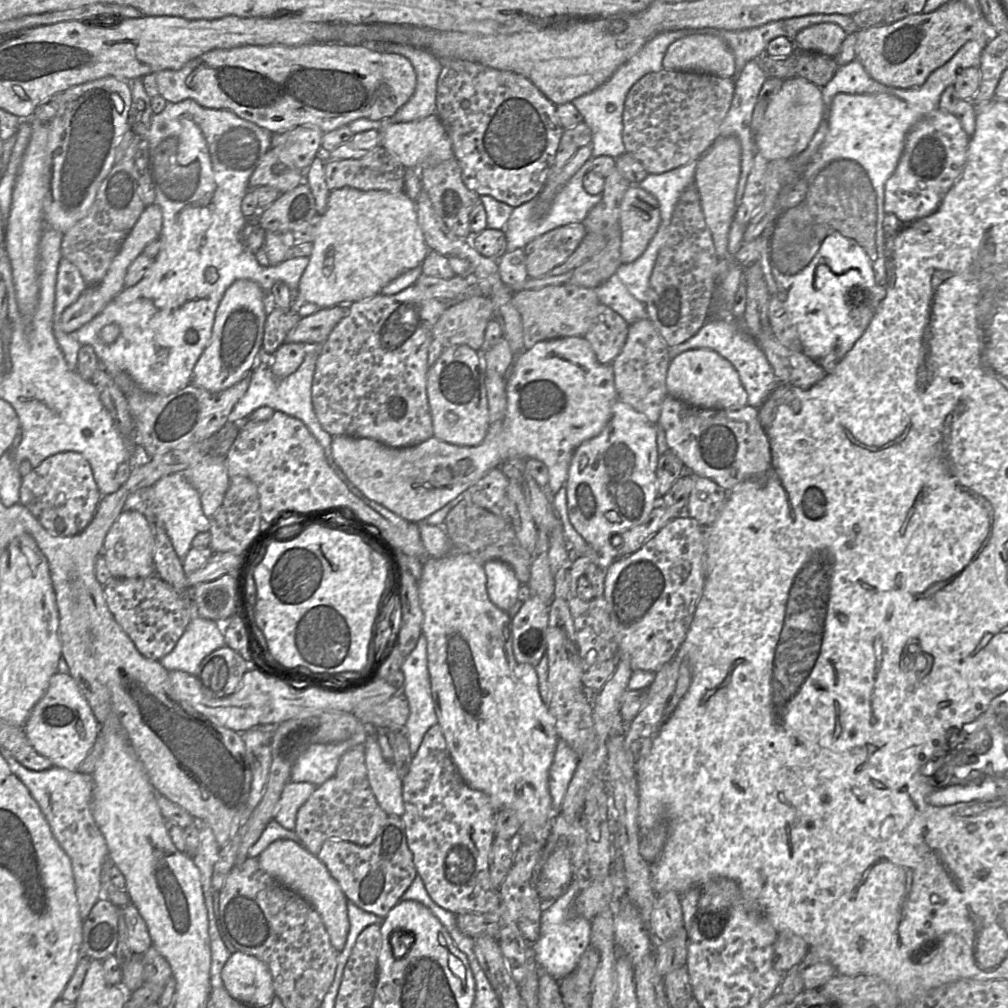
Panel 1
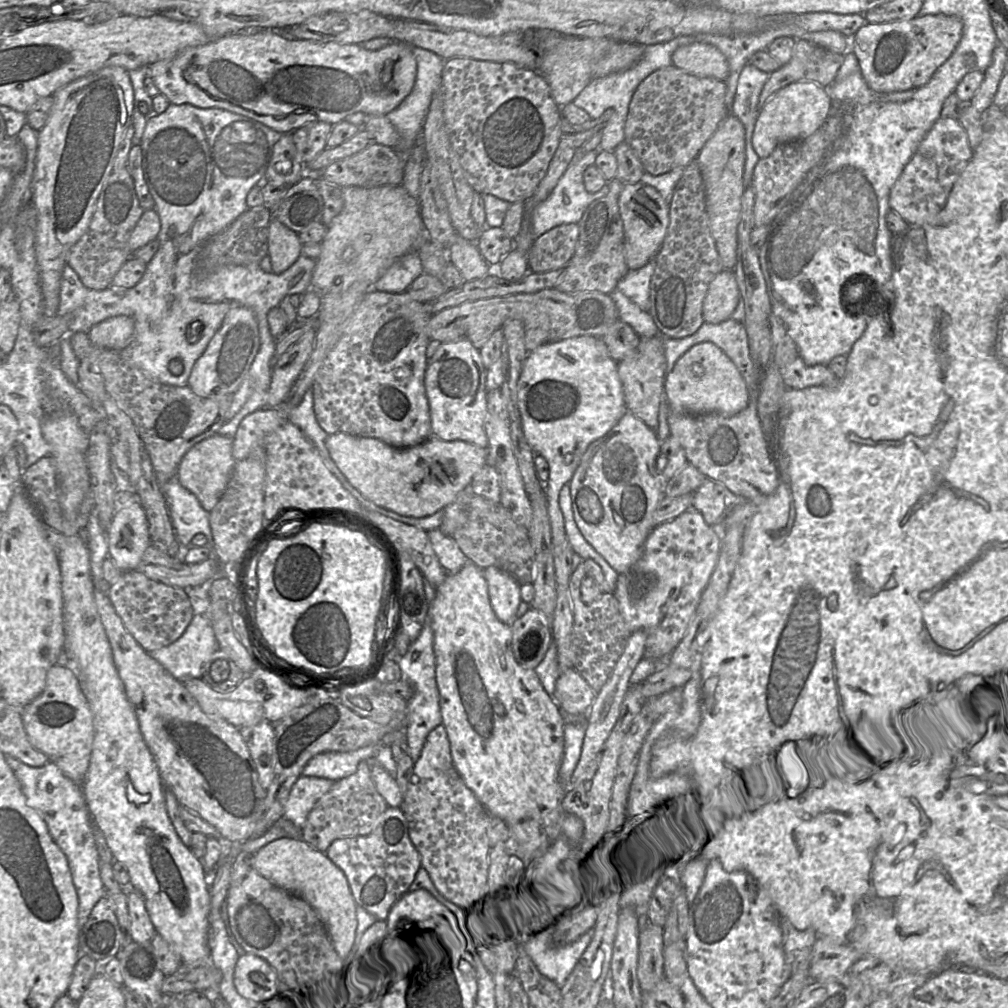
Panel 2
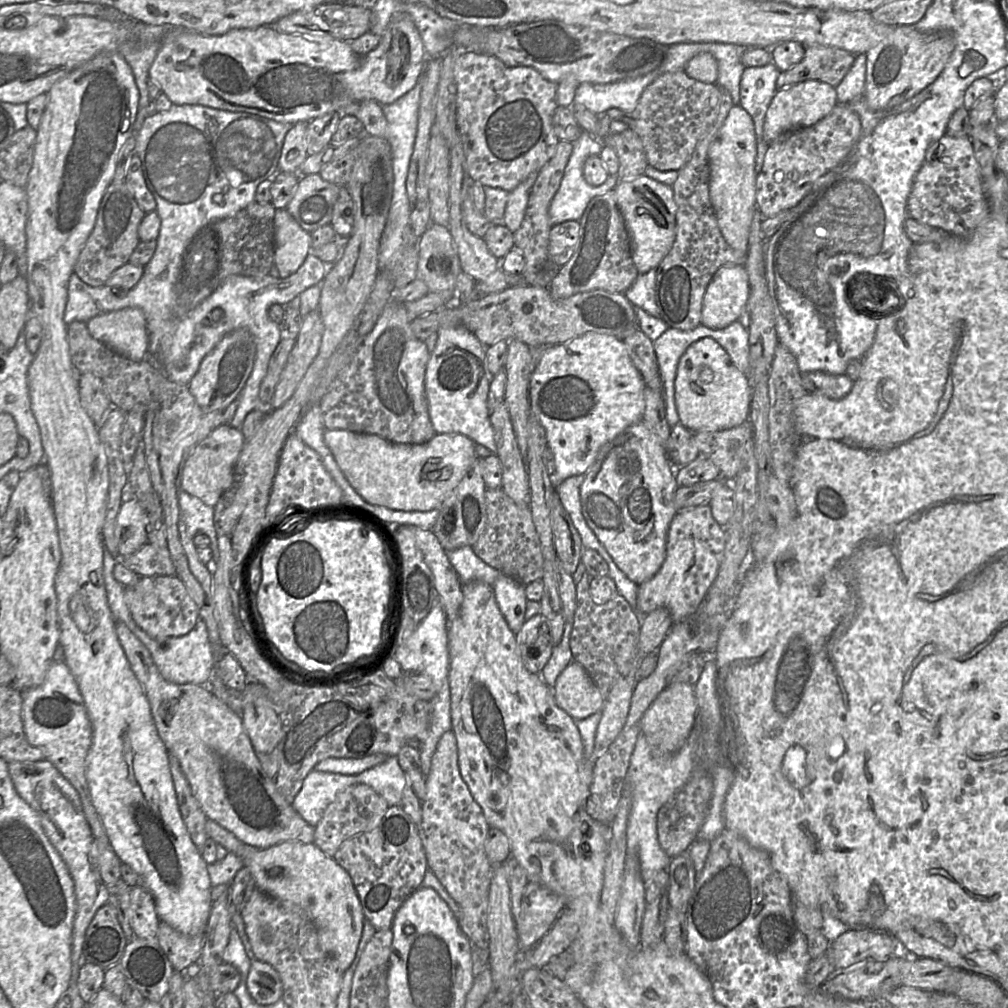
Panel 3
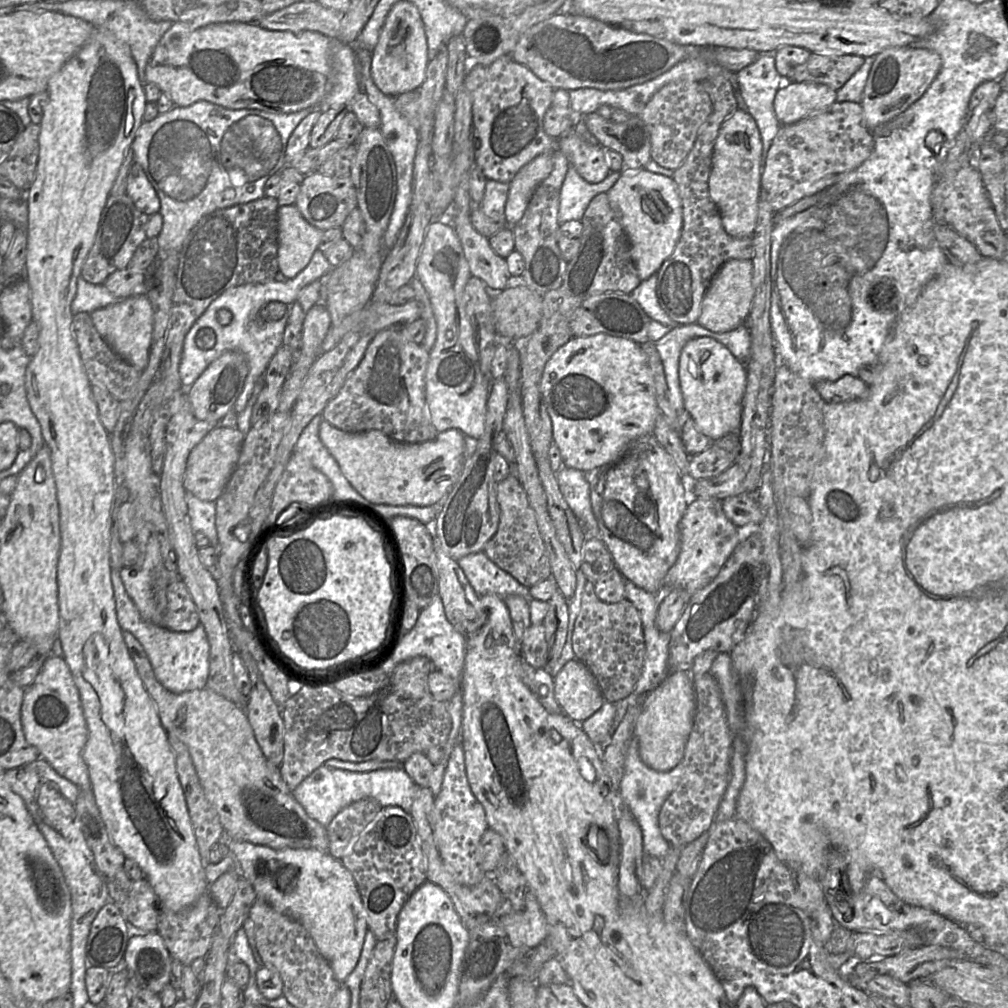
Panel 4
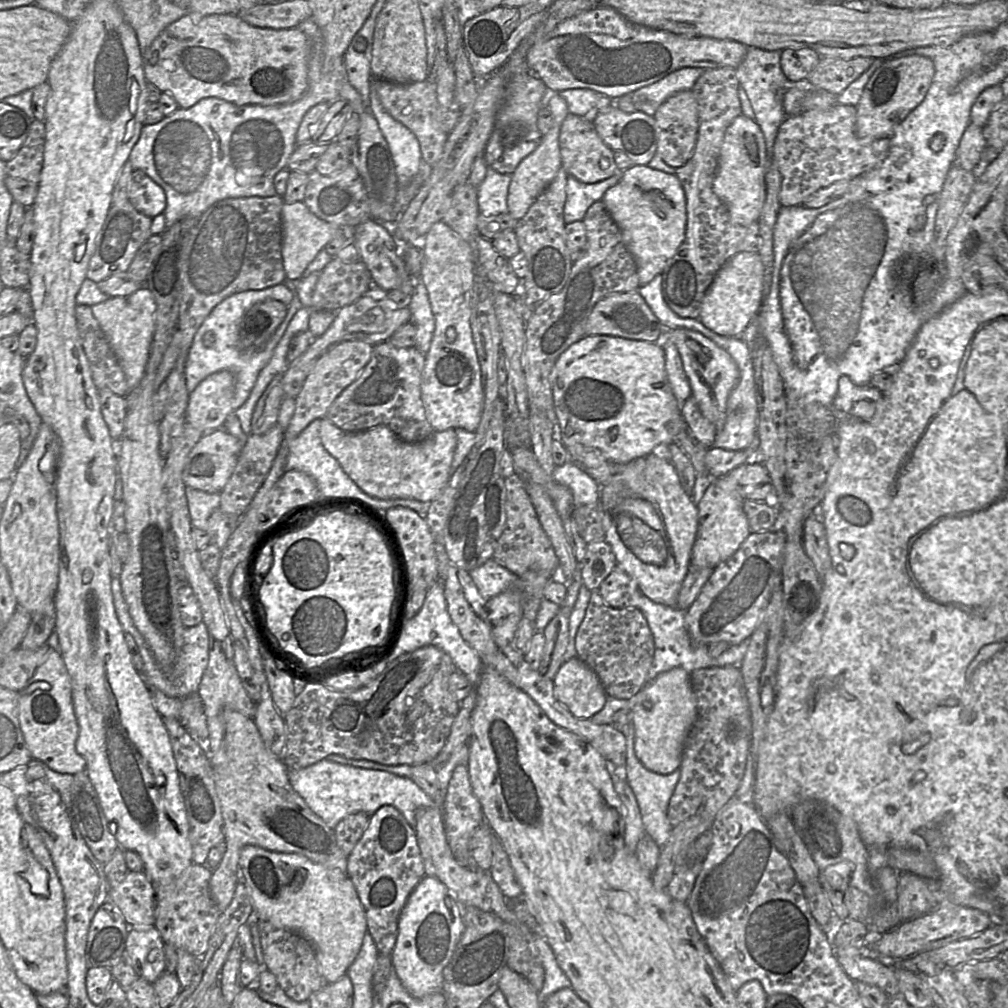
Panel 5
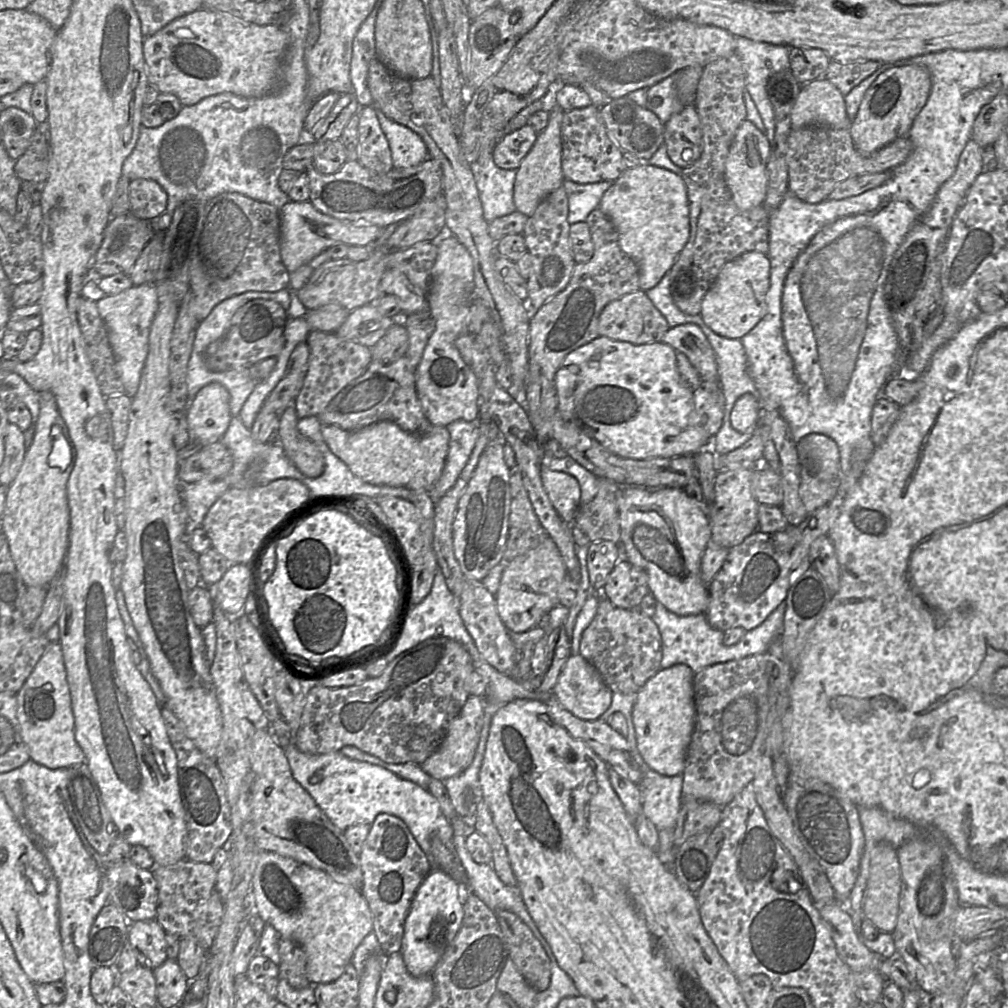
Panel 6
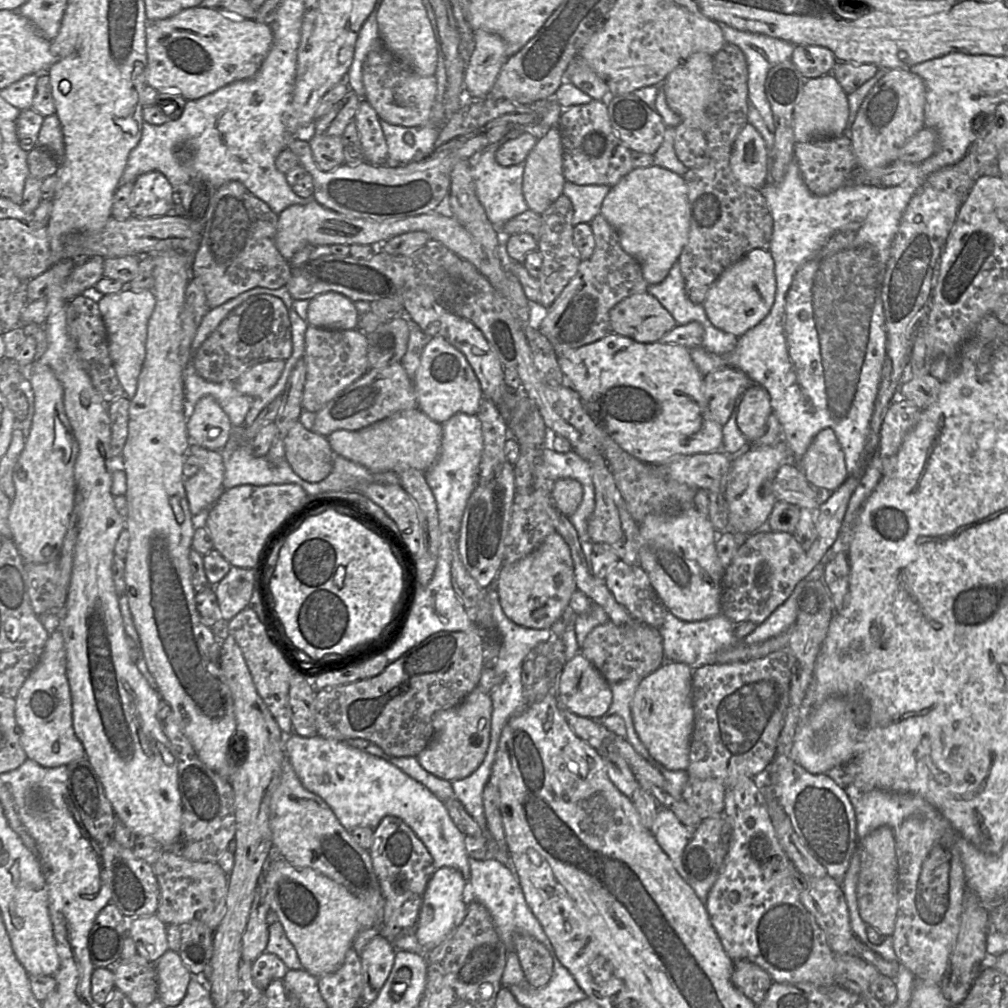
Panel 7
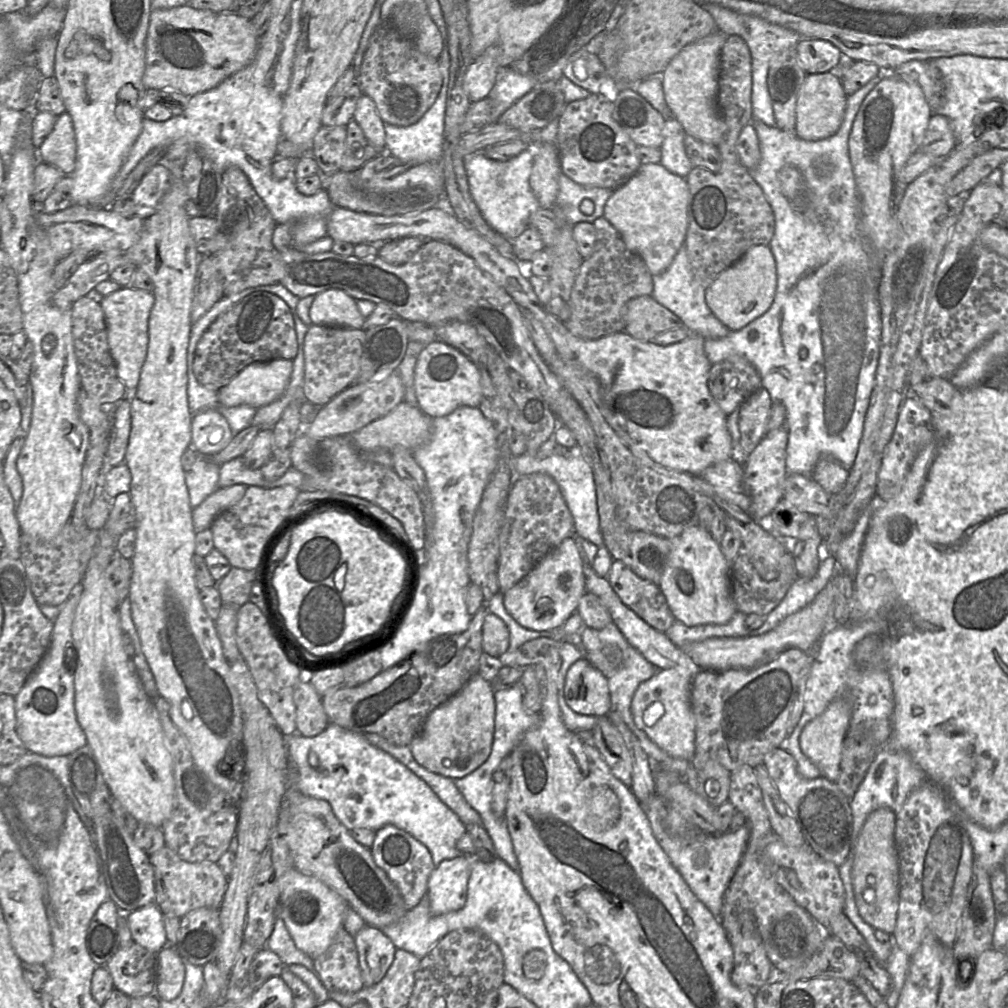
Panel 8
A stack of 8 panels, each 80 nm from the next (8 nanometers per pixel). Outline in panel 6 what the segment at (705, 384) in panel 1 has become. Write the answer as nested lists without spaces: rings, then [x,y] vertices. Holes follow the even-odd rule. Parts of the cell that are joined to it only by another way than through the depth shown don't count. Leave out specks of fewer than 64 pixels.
[[[687,323],[669,328],[662,342],[688,358],[702,383],[719,383],[715,352],[699,326]]]

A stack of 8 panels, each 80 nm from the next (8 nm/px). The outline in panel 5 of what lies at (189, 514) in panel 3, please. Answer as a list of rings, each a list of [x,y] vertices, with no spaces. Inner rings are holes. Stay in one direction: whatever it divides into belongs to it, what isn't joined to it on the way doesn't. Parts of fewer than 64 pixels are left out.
[[[190,487],[185,488],[191,525],[207,531],[210,515],[219,509],[220,493],[207,493]]]

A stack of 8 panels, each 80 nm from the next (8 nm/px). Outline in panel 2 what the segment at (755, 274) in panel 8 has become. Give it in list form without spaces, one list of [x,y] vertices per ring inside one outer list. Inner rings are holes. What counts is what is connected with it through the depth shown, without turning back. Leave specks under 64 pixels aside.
[[[722,269],[710,282],[703,300],[703,321],[718,324],[731,319],[740,298],[734,270]]]

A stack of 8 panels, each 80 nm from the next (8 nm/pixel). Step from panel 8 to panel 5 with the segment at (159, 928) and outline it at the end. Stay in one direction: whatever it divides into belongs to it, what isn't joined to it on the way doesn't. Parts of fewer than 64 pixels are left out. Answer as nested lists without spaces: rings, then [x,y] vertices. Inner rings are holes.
[[[129,927],[125,946],[125,959],[138,977],[153,984],[165,972],[164,941],[155,927]]]

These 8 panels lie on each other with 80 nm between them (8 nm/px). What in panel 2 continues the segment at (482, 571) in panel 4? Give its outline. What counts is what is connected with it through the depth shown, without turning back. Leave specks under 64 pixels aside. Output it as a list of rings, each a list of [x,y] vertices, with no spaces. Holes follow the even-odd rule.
[[[440,529],[427,532],[441,565],[448,573],[458,572],[470,561],[452,537],[443,534]]]

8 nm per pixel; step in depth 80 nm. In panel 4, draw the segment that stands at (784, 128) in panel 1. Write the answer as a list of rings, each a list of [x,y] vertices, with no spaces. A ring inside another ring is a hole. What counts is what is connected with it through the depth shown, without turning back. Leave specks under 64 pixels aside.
[[[787,82],[775,96],[775,114],[781,125],[790,125],[827,109],[836,102],[836,96],[825,84]]]

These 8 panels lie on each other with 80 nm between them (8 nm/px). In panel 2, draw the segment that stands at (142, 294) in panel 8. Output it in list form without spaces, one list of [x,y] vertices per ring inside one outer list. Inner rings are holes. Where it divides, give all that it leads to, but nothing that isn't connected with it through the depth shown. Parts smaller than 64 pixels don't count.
[[[126,315],[107,318],[95,324],[88,332],[91,342],[102,348],[121,351],[133,339],[134,320]]]

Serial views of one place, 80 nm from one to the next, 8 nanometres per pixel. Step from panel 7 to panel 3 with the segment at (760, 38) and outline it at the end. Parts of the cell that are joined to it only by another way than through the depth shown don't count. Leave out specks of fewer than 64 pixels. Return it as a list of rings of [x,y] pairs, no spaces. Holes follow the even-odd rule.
[[[771,61],[761,67],[745,67],[740,82],[739,103],[753,119],[756,139],[757,153],[755,159],[755,169],[757,174],[760,172],[765,154],[769,148],[763,138],[763,128],[766,112],[780,89],[776,82],[781,71]]]

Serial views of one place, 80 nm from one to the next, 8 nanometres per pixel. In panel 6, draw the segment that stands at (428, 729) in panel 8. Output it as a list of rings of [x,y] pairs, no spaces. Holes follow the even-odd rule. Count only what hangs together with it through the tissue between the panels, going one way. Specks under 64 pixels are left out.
[[[470,695],[458,715],[450,722],[446,735],[437,750],[422,764],[422,769],[432,778],[444,781],[469,767],[474,759],[483,727],[485,699]]]

